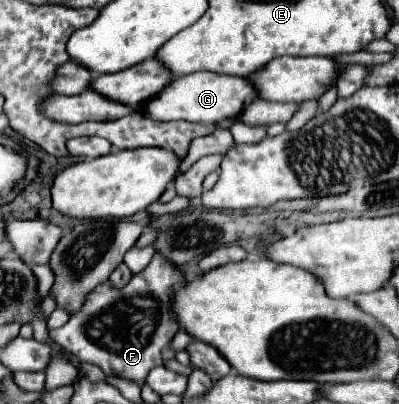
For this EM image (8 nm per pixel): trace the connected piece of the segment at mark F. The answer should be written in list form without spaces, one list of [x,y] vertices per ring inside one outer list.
[[[154,255],[150,265],[142,273],[132,275],[130,283],[122,291],[110,289],[110,283],[98,285],[98,289],[86,299],[80,313],[72,315],[64,327],[50,331],[50,337],[62,349],[66,349],[70,355],[78,357],[80,361],[94,363],[94,365],[102,367],[102,371],[110,377],[126,377],[128,381],[134,381],[136,385],[142,387],[148,371],[162,365],[160,353],[172,341],[174,333],[178,331],[178,325],[170,317],[170,293],[172,293],[172,287],[176,287],[182,281],[184,281],[184,277],[174,265],[170,265],[162,255]]]

